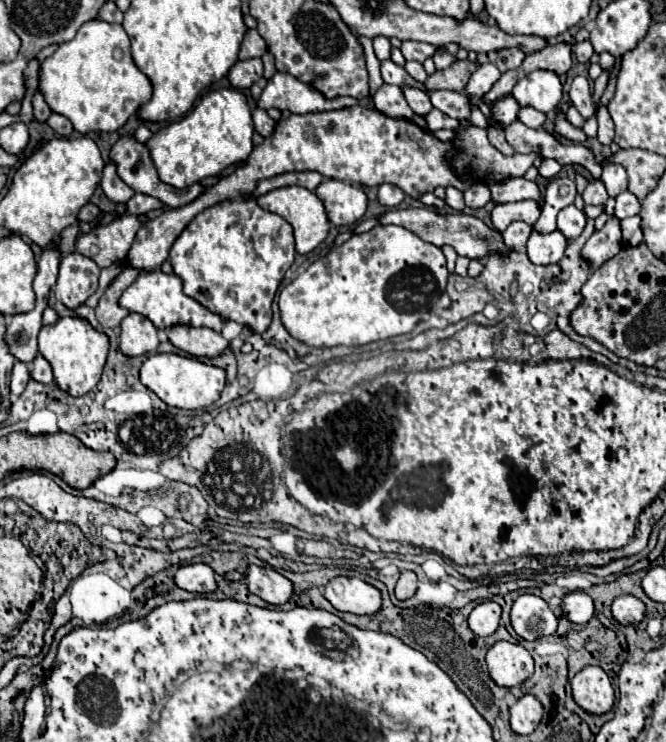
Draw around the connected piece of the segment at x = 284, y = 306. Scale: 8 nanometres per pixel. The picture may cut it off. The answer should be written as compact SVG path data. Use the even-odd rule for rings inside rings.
M375 225L371 231L353 235L341 247L331 249L325 257L311 263L295 281L279 293L279 315L289 335L309 347L359 347L395 335L411 333L413 327L429 313L429 307L439 301L447 285L445 255L439 247L417 239L403 227Z

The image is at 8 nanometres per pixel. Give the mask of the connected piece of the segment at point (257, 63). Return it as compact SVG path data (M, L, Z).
M261 59L237 61L229 69L227 77L235 89L249 89L255 81L259 81L263 77L263 63L261 63Z

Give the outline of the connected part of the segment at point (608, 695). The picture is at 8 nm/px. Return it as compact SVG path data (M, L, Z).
M585 667L571 679L575 703L593 715L607 713L615 703L615 693L601 667Z

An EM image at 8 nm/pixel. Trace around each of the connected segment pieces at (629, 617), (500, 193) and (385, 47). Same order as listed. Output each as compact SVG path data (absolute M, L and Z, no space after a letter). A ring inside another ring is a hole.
M619 595L613 601L613 617L621 625L639 625L645 617L645 603L635 595Z
M515 177L515 179L503 181L503 183L491 183L489 189L491 189L491 197L495 203L533 199L539 203L539 207L543 207L543 197L541 197L537 183L527 181L525 177Z
M385 37L373 39L373 49L375 49L375 55L377 55L379 61L389 59L389 55L391 55L391 43L389 43L389 39L385 39Z

